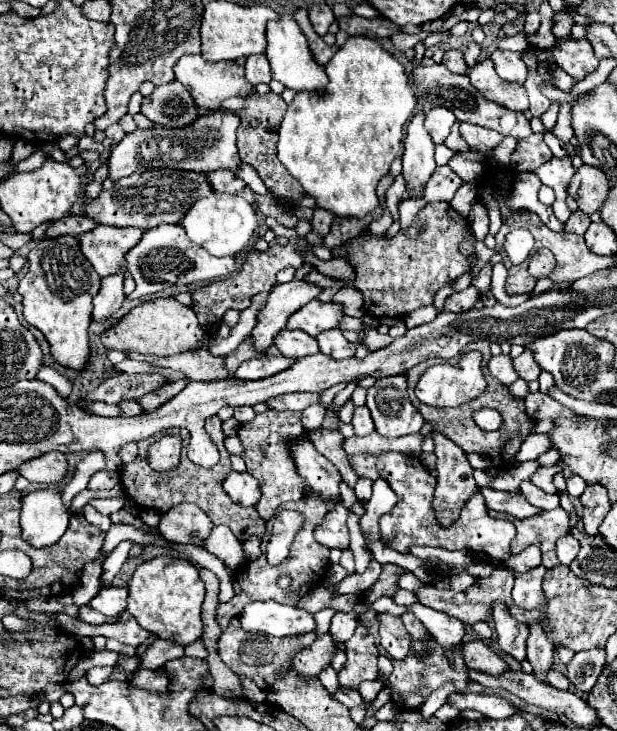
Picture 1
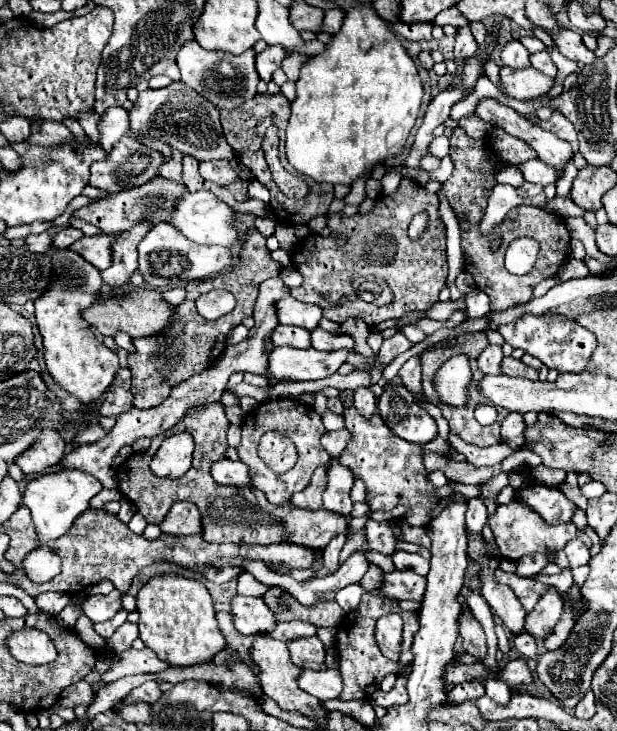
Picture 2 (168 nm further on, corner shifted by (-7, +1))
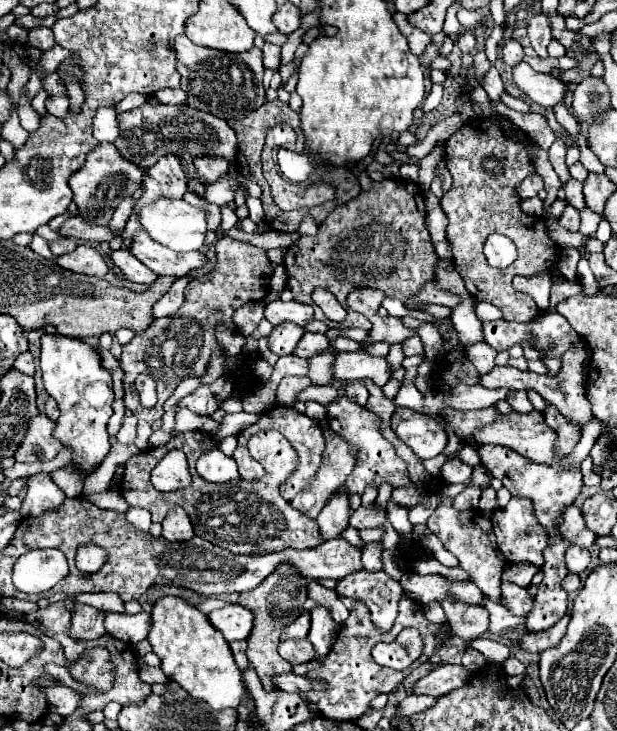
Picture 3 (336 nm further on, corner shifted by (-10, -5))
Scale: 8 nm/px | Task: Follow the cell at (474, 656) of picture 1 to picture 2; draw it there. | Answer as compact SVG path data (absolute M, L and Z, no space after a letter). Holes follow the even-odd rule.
M461 612L459 618L459 634L463 636L463 650L477 660L485 660L487 656L487 642L485 642L485 632L481 624L473 618L471 612Z

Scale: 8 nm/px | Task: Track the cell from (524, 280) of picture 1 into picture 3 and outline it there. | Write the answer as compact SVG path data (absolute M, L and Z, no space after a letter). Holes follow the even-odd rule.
M476 118L472 122L464 122L464 126L446 140L446 166L454 176L454 184L442 198L442 210L450 220L448 238L454 252L454 268L462 276L466 290L474 296L474 300L486 300L498 306L506 320L530 322L538 316L538 306L530 296L518 294L512 288L512 278L516 274L532 276L542 272L550 262L556 260L560 248L550 240L542 218L526 216L518 208L514 188L536 170L524 132L514 124L510 126L510 132L514 132L512 138L508 136L506 128L500 126L500 118ZM486 154L494 154L496 158L504 160L506 168L502 174L490 176L482 168ZM494 232L508 236L518 250L518 258L504 270L492 268L482 252L486 238Z

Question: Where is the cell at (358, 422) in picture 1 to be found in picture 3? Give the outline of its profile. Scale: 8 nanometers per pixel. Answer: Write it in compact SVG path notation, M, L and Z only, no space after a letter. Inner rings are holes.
M362 380L346 382L344 392L346 392L346 396L348 396L350 400L354 400L354 402L358 402L358 404L362 404L362 406L364 406L366 400L368 400L368 390L366 390L366 384L364 384Z

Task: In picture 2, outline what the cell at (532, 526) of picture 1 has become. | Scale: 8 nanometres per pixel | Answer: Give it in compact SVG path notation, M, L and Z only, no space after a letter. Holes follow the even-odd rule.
M517 500L497 506L495 512L489 514L487 524L495 534L501 556L509 560L519 560L521 556L531 552L543 552L543 554L559 552L569 540L577 536L577 526L573 524L573 520L569 520L569 524L557 524L557 526L547 524L545 520L541 520L539 514L535 514L531 508L527 508L523 502L517 502Z

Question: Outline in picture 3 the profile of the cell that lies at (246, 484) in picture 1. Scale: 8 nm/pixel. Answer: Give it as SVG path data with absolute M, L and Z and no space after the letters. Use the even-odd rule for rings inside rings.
M214 448L208 450L206 454L202 454L196 462L196 472L206 480L206 482L214 482L214 484L222 484L222 482L230 482L234 478L238 478L238 466L234 462L234 458L226 456L222 450Z

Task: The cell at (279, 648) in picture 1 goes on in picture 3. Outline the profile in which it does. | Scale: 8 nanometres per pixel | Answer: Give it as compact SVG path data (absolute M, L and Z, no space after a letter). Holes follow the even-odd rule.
M302 612L292 624L288 624L282 632L282 638L306 638L310 630L310 614Z

